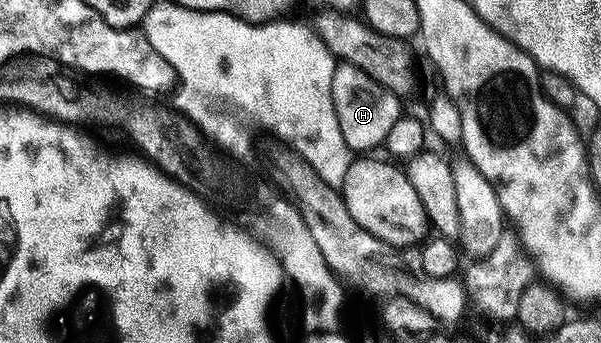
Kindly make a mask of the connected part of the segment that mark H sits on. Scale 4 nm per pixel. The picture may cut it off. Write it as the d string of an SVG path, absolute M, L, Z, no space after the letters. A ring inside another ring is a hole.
M348 62L336 65L331 79L331 98L335 102L335 114L339 118L343 138L354 154L369 154L372 148L380 149L387 134L391 134L391 126L395 126L397 119L403 115L402 101L397 93L384 88L359 66Z

